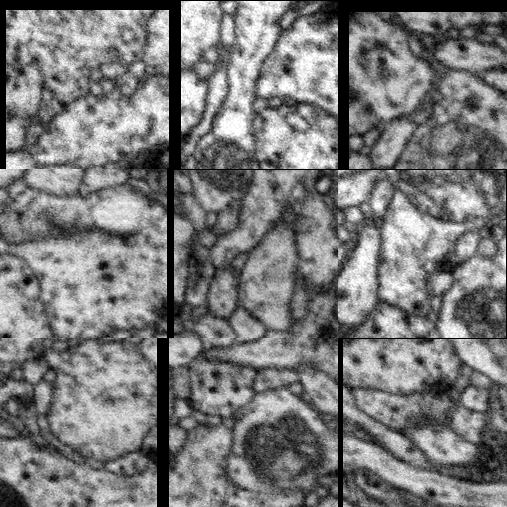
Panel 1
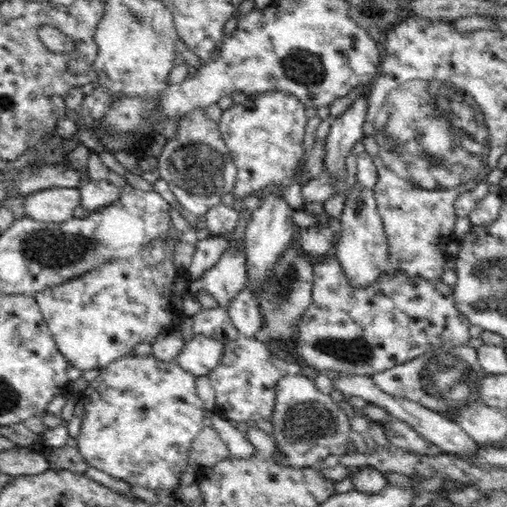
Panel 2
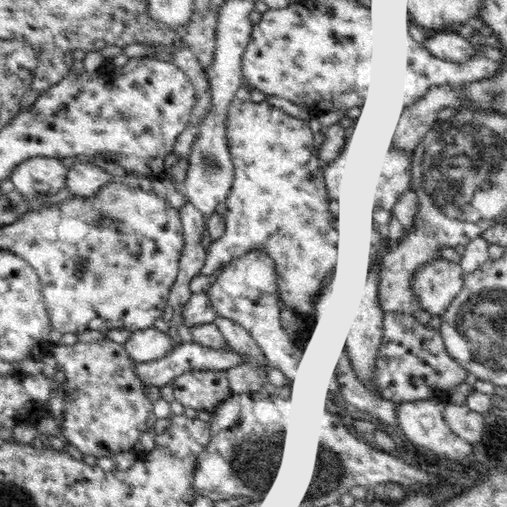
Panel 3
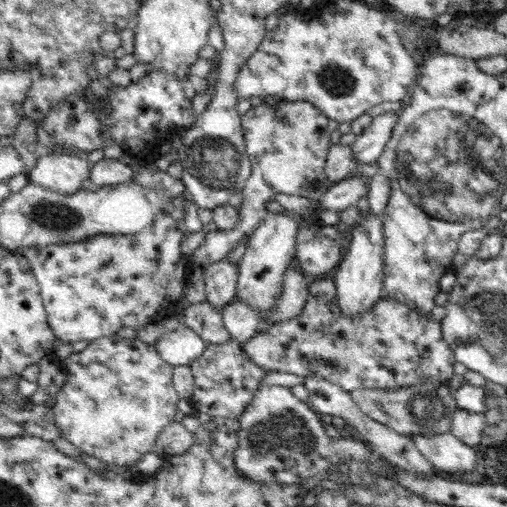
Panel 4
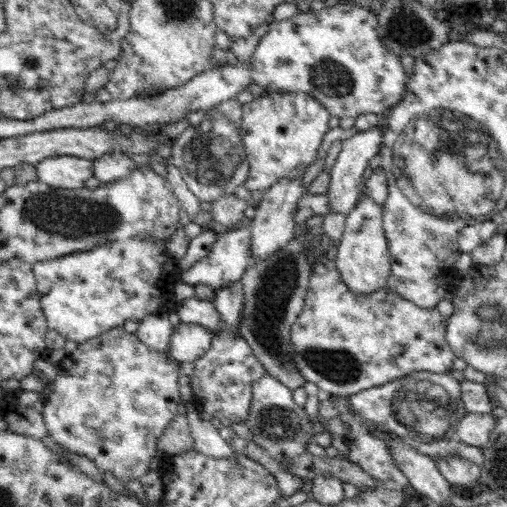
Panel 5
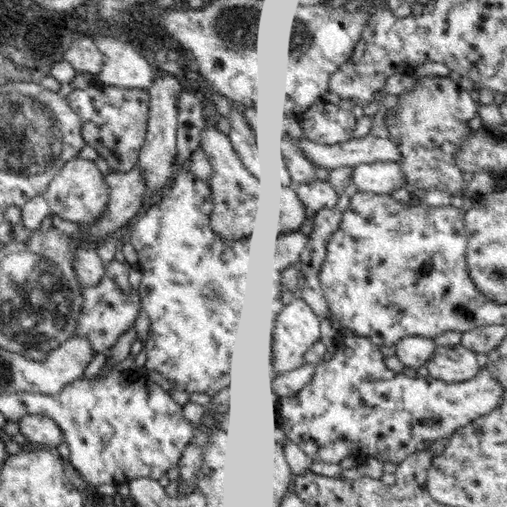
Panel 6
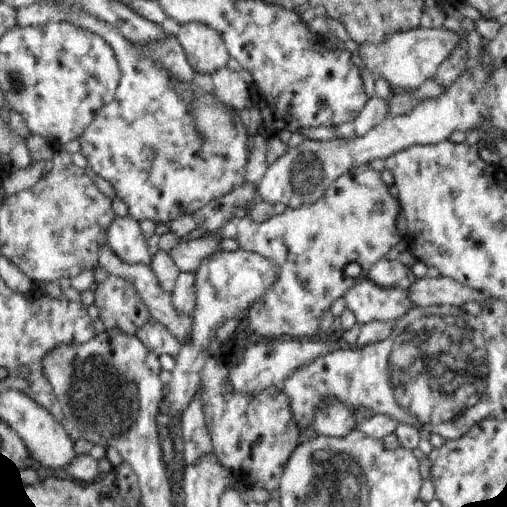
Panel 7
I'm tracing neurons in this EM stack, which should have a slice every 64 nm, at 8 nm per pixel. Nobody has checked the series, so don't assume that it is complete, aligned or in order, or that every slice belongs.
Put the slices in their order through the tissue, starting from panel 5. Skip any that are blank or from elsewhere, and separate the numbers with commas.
5, 2, 4, 1, 7, 3, 6

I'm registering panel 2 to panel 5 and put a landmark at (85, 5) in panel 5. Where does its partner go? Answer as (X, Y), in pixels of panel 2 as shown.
(46, 36)

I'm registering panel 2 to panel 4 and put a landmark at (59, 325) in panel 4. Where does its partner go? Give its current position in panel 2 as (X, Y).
(73, 356)

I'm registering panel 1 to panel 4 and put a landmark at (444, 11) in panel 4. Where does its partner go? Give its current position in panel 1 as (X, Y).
(454, 23)

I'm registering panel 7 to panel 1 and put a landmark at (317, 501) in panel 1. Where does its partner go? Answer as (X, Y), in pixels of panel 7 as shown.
(86, 448)

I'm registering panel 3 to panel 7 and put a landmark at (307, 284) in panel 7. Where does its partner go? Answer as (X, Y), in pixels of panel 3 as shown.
(295, 223)

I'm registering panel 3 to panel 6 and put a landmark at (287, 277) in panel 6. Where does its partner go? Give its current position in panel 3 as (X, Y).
(220, 233)

